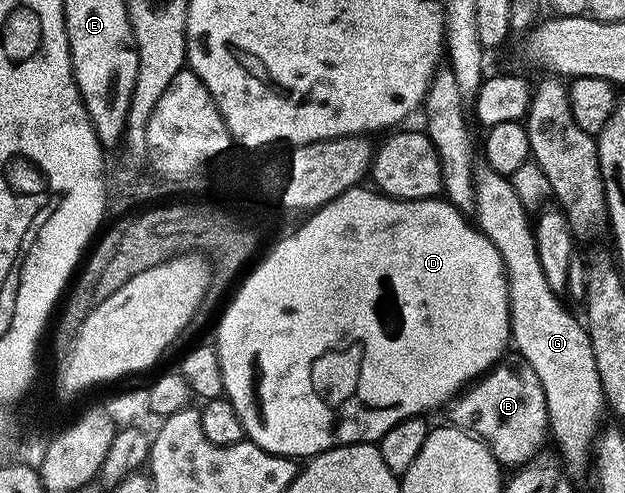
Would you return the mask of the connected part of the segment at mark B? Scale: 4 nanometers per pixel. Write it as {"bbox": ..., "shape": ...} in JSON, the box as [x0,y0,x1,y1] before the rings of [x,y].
{"bbox":[448,358,551,466],"shape":[[[520,358],[502,359],[484,376],[468,385],[448,405],[448,423],[455,428],[471,429],[474,436],[493,451],[502,466],[520,466],[538,455],[550,435],[551,425],[547,414],[547,398],[539,382],[539,374]]]}

